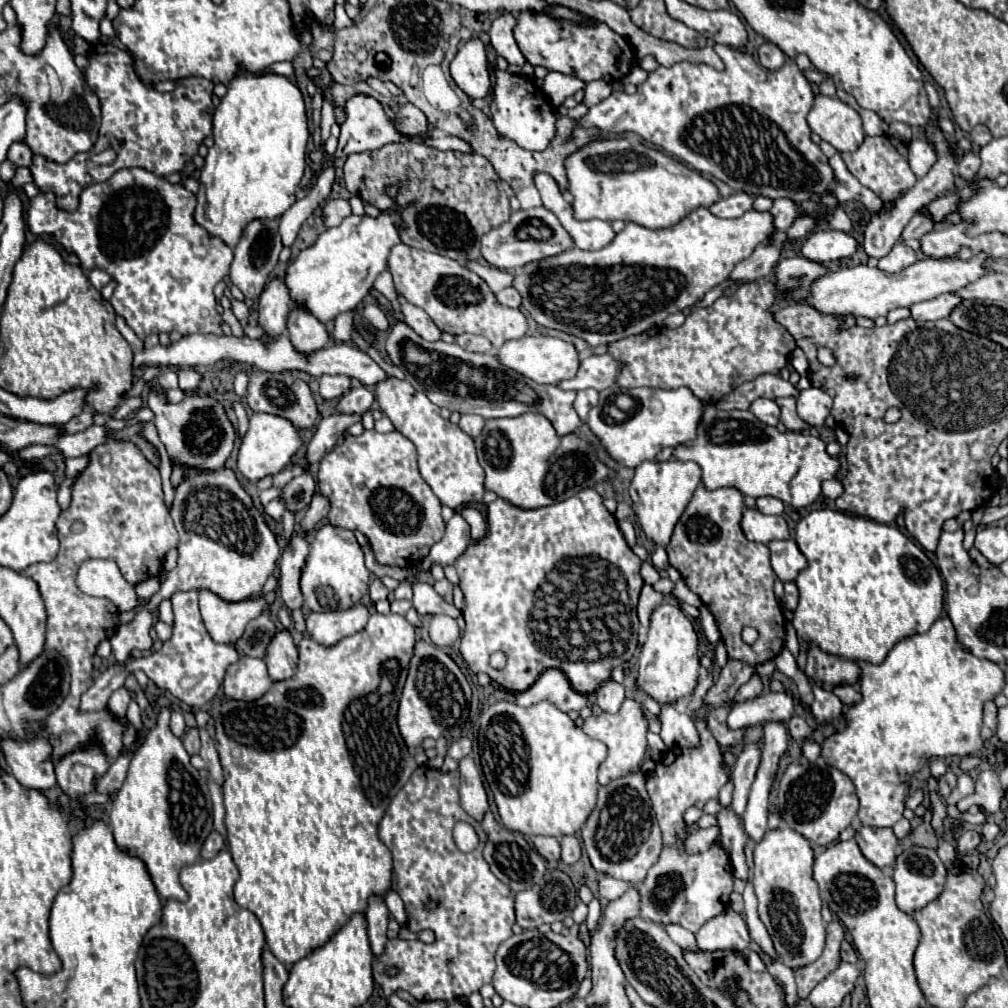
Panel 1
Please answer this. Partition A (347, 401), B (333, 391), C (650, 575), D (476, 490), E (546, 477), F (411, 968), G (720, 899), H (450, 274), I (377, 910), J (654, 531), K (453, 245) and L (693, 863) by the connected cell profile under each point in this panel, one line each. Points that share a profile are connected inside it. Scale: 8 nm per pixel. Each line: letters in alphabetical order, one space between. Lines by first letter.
A
B
C
D
E
F
G L
H
I
J
K

